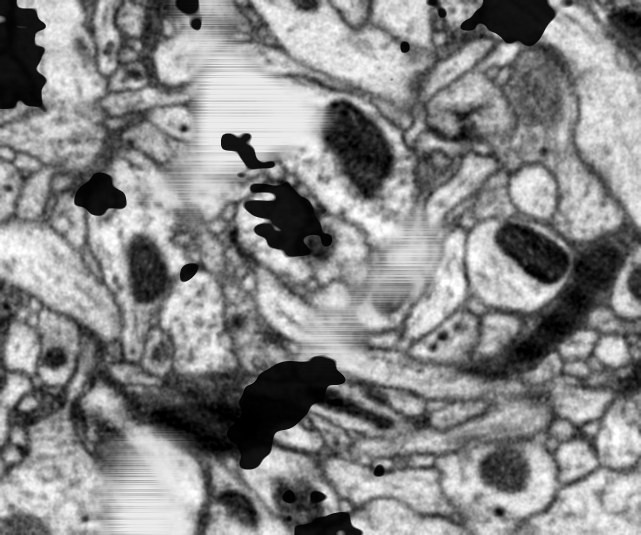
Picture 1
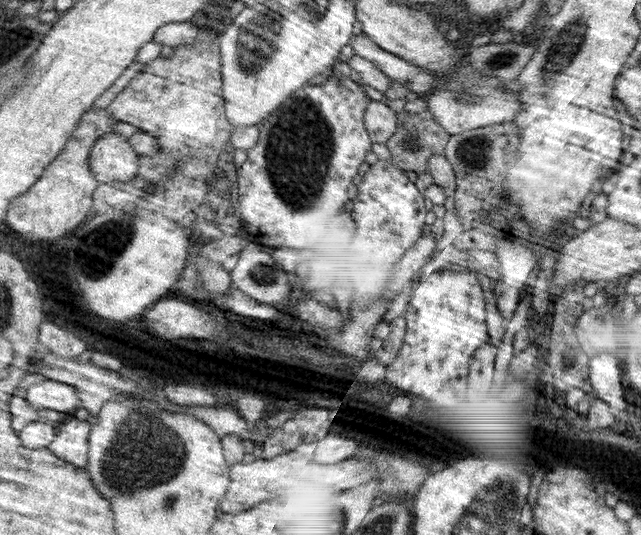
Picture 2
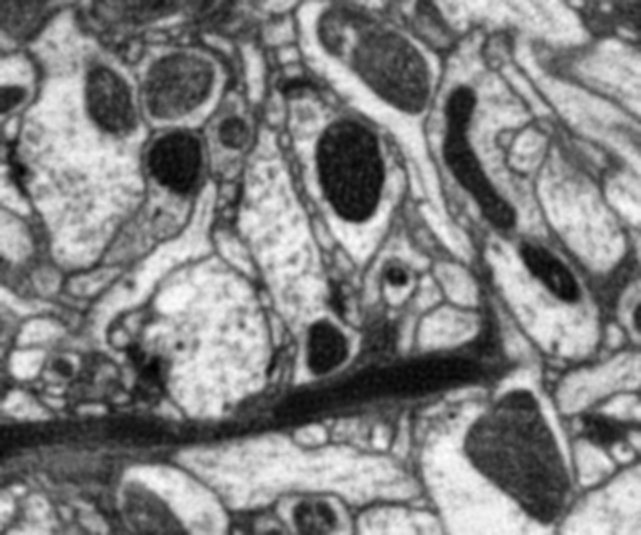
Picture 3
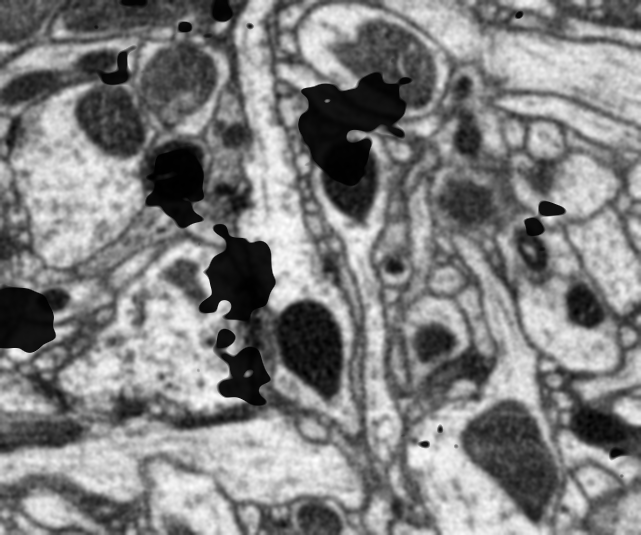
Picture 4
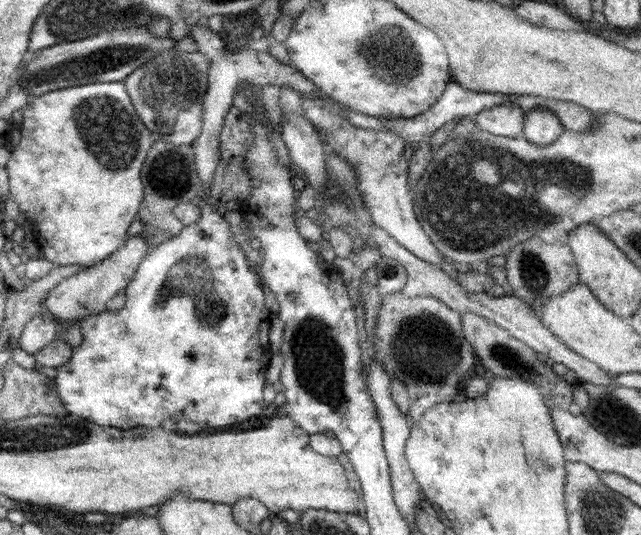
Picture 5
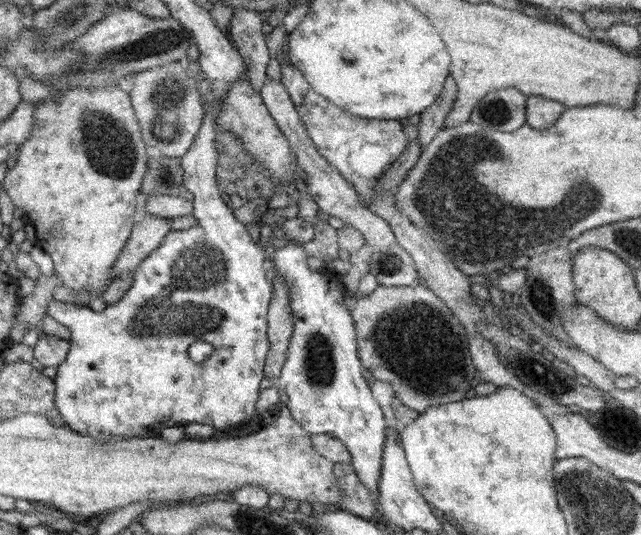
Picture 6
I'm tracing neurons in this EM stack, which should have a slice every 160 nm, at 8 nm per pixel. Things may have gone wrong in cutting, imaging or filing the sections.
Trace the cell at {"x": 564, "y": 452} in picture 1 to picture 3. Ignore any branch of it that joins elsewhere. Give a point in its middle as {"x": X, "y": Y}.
{"x": 592, "y": 465}

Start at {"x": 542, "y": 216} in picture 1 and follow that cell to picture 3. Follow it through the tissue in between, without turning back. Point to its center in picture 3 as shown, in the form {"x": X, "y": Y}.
{"x": 527, "y": 152}

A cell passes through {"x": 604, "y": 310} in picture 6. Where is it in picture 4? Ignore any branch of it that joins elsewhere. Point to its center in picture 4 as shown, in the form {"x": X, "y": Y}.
{"x": 605, "y": 254}

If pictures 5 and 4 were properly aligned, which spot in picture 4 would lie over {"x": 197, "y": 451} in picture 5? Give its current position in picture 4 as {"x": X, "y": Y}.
{"x": 198, "y": 445}

